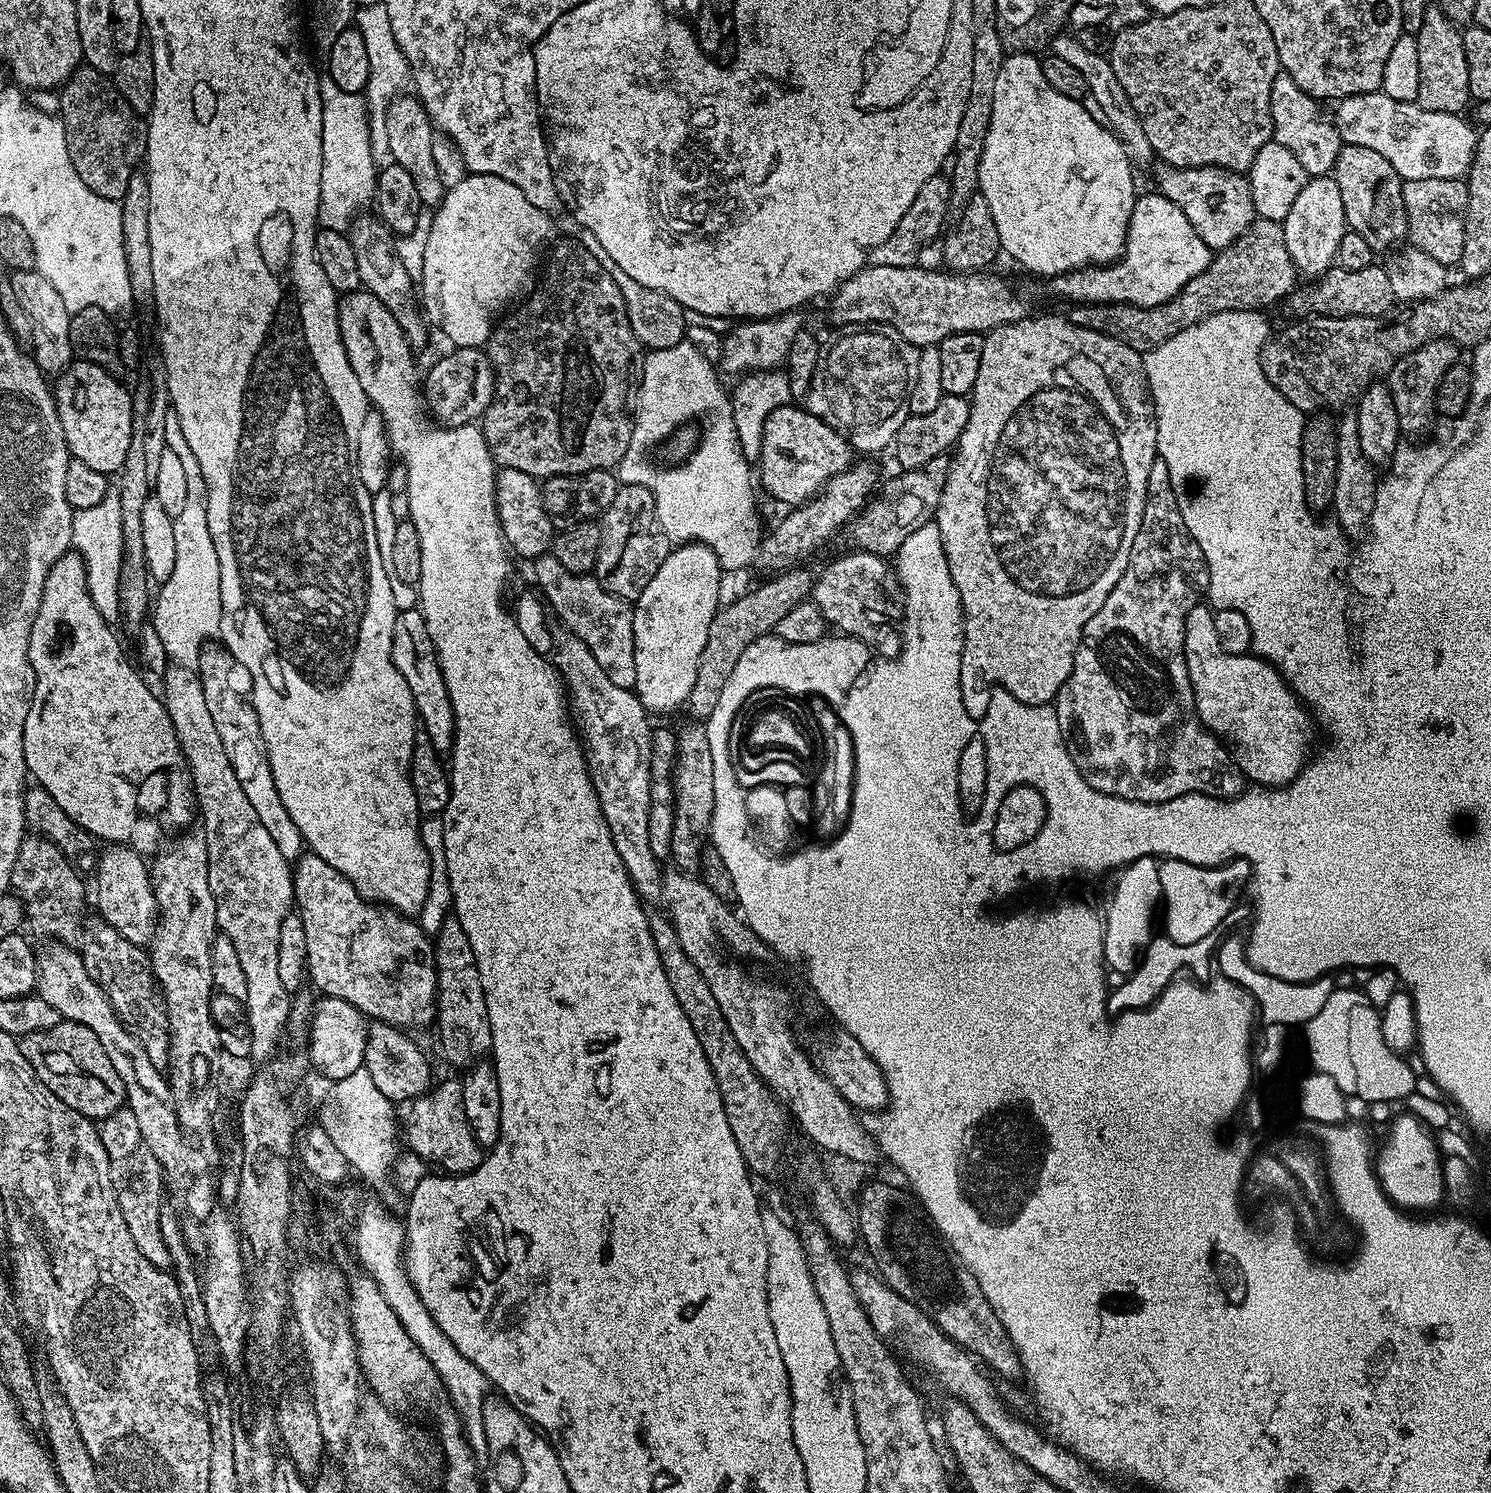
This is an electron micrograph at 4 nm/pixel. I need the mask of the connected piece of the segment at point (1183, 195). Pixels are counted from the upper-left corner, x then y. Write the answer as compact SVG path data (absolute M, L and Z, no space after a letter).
M1164 166L1161 169L1156 176L1155 187L1160 195L1170 198L1170 202L1190 218L1190 226L1198 230L1198 238L1202 238L1208 248L1219 250L1230 246L1257 219L1254 194L1250 194L1247 175L1228 172L1225 168Z

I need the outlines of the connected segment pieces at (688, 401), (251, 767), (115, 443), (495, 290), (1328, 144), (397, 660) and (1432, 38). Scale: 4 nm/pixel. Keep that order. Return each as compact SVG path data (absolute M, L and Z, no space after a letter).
M691 342L643 353L638 368L640 397L634 400L632 437L628 452L618 465L618 480L621 485L637 484L649 488L654 494L659 531L669 541L704 544L716 555L721 569L744 568L755 561L762 532L760 516L756 513L756 496L752 493L754 478L750 476L747 458L736 452L736 436L746 455L759 457L766 418L778 410L778 406L793 403L793 398L783 371L761 370L745 375L732 392L733 421L726 413L718 413L709 422L708 429L702 432L702 439L686 460L668 466L672 468L655 468L648 461L647 451L650 448L660 439L661 443L671 436L677 428L692 422L699 412L714 411L724 400L724 392L720 389L721 373L717 365L713 361L712 365L707 358Z
M209 642L200 651L198 675L202 682L202 694L206 694L210 718L222 738L226 758L230 758L230 766L234 766L234 774L242 786L242 794L246 794L250 806L254 806L254 814L258 814L258 822L266 826L270 838L274 838L278 850L282 850L282 858L295 862L305 851L306 845L298 826L294 826L290 814L286 814L282 798L278 798L278 786L274 786L274 770L270 770L262 726L250 699L250 681L244 669L228 653L223 643Z
M76 358L54 380L56 413L62 422L62 434L69 453L86 462L90 470L119 473L132 445L134 408L132 396L102 366Z
M476 173L466 174L462 182L458 182L454 187L447 189L444 193L443 202L437 205L433 215L433 224L424 248L423 274L420 281L420 287L422 287L420 304L425 319L434 328L436 326L452 342L450 344L455 347L483 347L492 335L492 330L496 326L495 320L507 309L506 304L510 303L531 282L540 252L552 232L551 215L531 205L526 199L526 194L523 194L522 190L519 190L518 186L514 186L512 182L498 178L497 175L478 175Z
M1281 71L1274 78L1274 86L1270 86L1270 114L1272 115L1272 135L1308 172L1309 177L1327 176L1336 167L1336 159L1342 147L1340 132L1336 129L1336 121L1331 115L1324 113L1325 105L1306 94L1290 78L1290 74Z
M412 606L405 610L397 611L392 635L392 661L406 678L410 686L410 694L414 698L416 715L419 727L426 730L430 742L434 742L437 752L444 754L451 749L454 730L454 710L450 702L450 694L446 690L446 682L442 678L440 663L434 650L434 642L430 638L430 630L426 630L424 615L419 607Z
M1429 6L1422 30L1415 32L1419 61L1419 89L1415 103L1435 112L1463 113L1470 104L1470 69L1466 66L1466 50L1461 29L1438 6Z

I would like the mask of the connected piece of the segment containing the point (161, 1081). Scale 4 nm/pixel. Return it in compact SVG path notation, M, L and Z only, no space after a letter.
M64 942L45 944L48 945L36 952L38 996L48 1002L61 1018L90 1026L90 1030L98 1034L98 1042L102 1042L106 1058L110 1058L114 1070L118 1070L118 1078L122 1078L124 1083L126 1107L132 1111L134 1118L138 1118L138 1126L141 1127L144 1141L150 1146L154 1158L158 1158L160 1167L171 1179L173 1176L176 1180L187 1181L197 1171L198 1156L180 1128L167 1075L150 1063L146 1050L142 1050L142 1046L138 1046L135 1038L124 1029L98 982L86 974L86 966L79 951L75 947L67 948L69 945Z

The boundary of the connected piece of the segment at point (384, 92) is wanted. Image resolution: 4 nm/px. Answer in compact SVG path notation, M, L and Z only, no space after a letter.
M383 3L368 4L357 11L354 16L354 27L366 41L366 55L370 57L370 78L366 82L362 96L367 101L371 121L372 150L376 154L387 153L388 139L384 133L384 116L388 112L394 97L405 91L404 83L410 80L410 69L398 42L394 42L394 30L390 30L390 18L386 14Z

